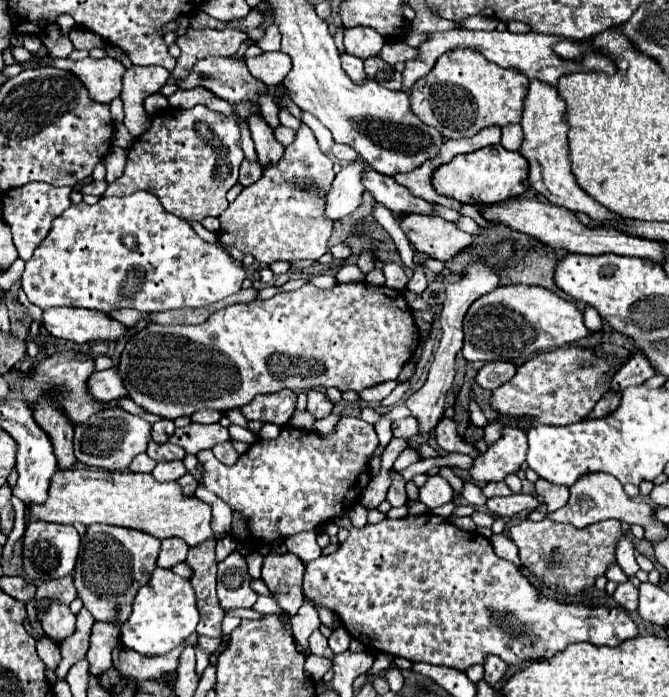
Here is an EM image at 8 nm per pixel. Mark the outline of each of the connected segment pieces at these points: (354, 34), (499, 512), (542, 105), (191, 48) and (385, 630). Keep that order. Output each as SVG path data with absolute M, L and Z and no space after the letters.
M354 26L344 32L346 52L350 52L362 60L376 56L378 50L382 50L384 42L386 42L384 36L380 36L374 28L368 28L368 26Z
M512 494L506 498L488 498L486 506L488 506L490 514L504 518L504 516L514 516L514 514L528 510L528 508L536 508L538 500L528 494Z
M530 82L528 96L524 100L524 114L522 114L522 128L524 128L524 144L520 148L522 156L530 164L530 176L528 184L544 194L552 204L568 208L572 212L584 212L594 222L608 222L618 220L620 216L610 214L602 204L594 202L576 182L572 174L572 162L570 162L570 150L568 150L568 126L564 122L564 102L558 98L558 92L554 86L546 86L544 82Z
M252 8L248 16L226 22L226 28L222 28L222 30L214 30L214 28L188 28L186 34L182 34L182 36L176 38L176 44L180 46L182 54L176 60L176 68L172 70L172 80L184 80L184 78L188 78L190 72L192 72L192 68L194 68L194 64L198 60L202 60L202 58L208 58L208 56L234 56L236 50L246 40L250 40L246 28L256 28L256 26L262 26L264 22L266 22L266 12L262 12L258 8Z
M346 513L336 516L333 522L346 528L349 536L346 542L340 542L334 554L306 564L302 592L312 604L332 610L352 638L368 650L464 672L472 664L482 664L488 654L500 656L506 664L520 664L522 660L550 658L574 642L616 646L638 634L636 624L622 610L558 604L542 598L516 564L496 556L488 538L478 532L460 530L436 514L400 520L386 518L380 524L366 524L360 530L352 526Z

